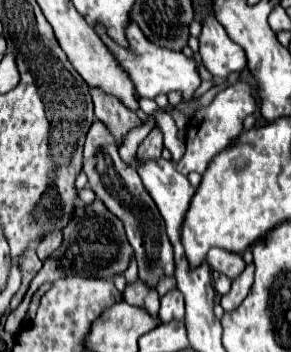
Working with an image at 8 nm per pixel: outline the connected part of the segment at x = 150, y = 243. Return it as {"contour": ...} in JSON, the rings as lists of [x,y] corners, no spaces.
{"contour":[[[94,122],[84,144],[84,168],[88,176],[88,184],[96,192],[96,196],[106,204],[106,208],[116,214],[126,228],[126,236],[130,246],[134,248],[138,268],[140,268],[140,278],[154,288],[154,284],[164,276],[164,274],[174,274],[174,258],[172,258],[172,244],[166,236],[164,230],[164,220],[150,198],[150,194],[144,190],[140,176],[136,174],[134,168],[126,166],[120,156],[118,156],[118,146],[106,126],[102,122]]]}

